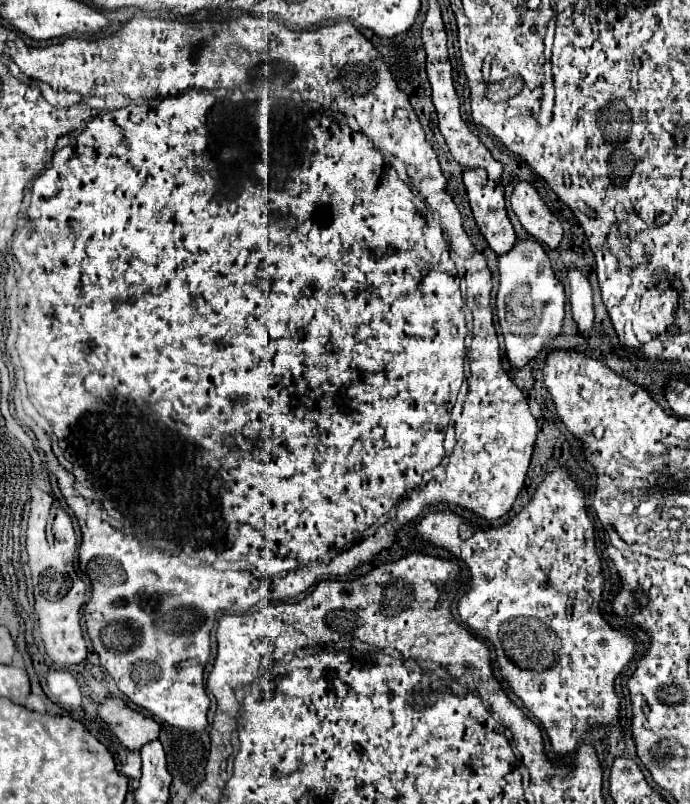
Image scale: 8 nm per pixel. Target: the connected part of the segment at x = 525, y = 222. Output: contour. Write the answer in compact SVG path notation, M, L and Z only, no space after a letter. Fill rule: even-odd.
M518 182L512 192L512 210L518 216L522 228L534 236L538 242L546 244L548 248L558 248L562 240L562 224L560 220L548 210L548 206L538 196L536 188L528 182Z

